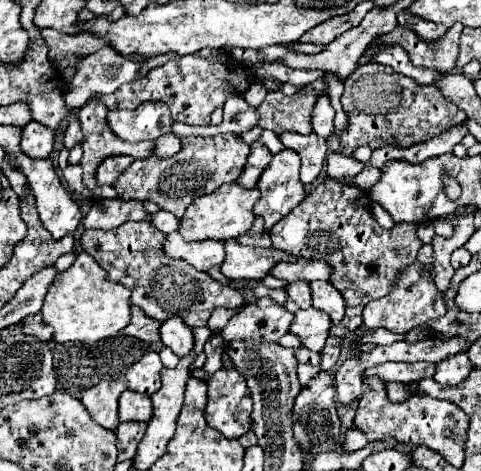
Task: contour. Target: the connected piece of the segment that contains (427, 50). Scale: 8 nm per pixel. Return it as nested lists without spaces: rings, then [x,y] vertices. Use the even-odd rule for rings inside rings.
[[[454,24],[436,44],[424,44],[408,28],[396,26],[392,32],[376,38],[376,48],[402,46],[408,52],[414,66],[436,68],[438,72],[452,72],[458,56],[458,40],[462,28],[462,24]]]

